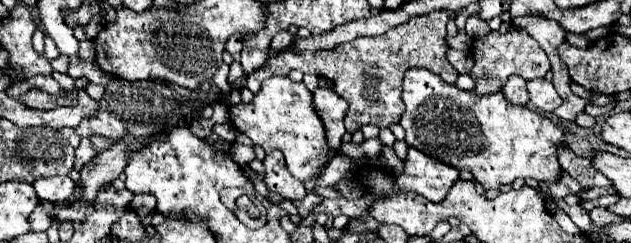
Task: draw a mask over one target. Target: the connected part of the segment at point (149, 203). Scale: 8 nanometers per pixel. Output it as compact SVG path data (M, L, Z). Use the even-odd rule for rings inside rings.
M135 195L133 201L129 203L129 207L135 207L135 211L139 211L139 215L145 217L147 213L151 213L155 209L155 197L153 195Z

